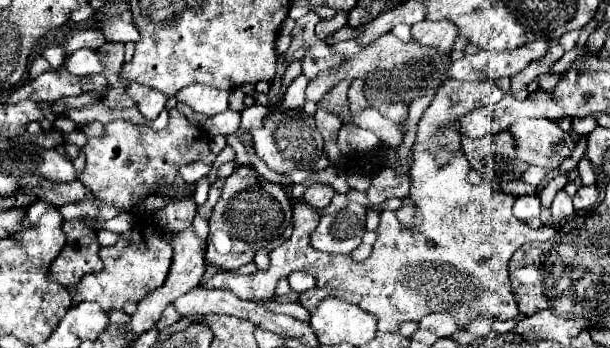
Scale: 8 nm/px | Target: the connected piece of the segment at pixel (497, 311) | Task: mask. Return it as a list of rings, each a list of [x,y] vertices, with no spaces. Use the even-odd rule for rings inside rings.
[[[488,79],[484,81],[483,80],[482,81],[460,80],[459,82],[449,82],[449,84],[445,86],[445,88],[441,88],[441,90],[438,90],[437,96],[435,96],[435,98],[433,99],[433,102],[431,102],[431,106],[429,106],[429,108],[425,110],[425,114],[421,116],[421,120],[419,120],[419,128],[417,128],[417,140],[415,140],[417,144],[415,144],[415,156],[413,156],[415,160],[413,160],[413,168],[411,168],[411,172],[413,172],[413,178],[411,178],[411,180],[413,180],[413,182],[411,182],[411,188],[410,188],[410,193],[415,193],[413,194],[413,200],[415,200],[415,210],[417,210],[417,218],[419,218],[419,224],[421,224],[417,232],[411,232],[411,230],[405,230],[405,228],[401,228],[401,224],[399,224],[399,220],[395,218],[395,212],[391,212],[391,210],[385,210],[385,212],[381,212],[381,228],[377,228],[377,242],[375,242],[375,246],[373,246],[373,254],[371,254],[371,256],[369,256],[367,260],[363,260],[363,262],[355,262],[355,260],[353,260],[351,256],[343,256],[343,254],[325,254],[325,252],[319,252],[319,250],[315,250],[315,248],[311,248],[311,246],[309,246],[309,236],[311,236],[311,232],[313,232],[313,230],[317,228],[317,224],[319,224],[319,214],[317,214],[317,210],[315,210],[315,208],[311,208],[311,206],[307,206],[307,204],[303,204],[303,202],[299,202],[299,204],[295,204],[295,208],[293,208],[293,216],[295,216],[295,218],[293,218],[293,220],[295,220],[295,222],[293,222],[293,234],[291,234],[291,238],[289,238],[289,240],[285,240],[285,242],[283,242],[283,244],[281,244],[279,248],[275,248],[275,250],[273,250],[273,252],[269,254],[269,258],[271,258],[271,264],[269,264],[269,268],[267,268],[267,270],[263,271],[258,269],[255,273],[250,275],[239,275],[239,274],[235,274],[235,272],[229,272],[229,274],[213,274],[211,278],[207,278],[207,280],[203,280],[203,282],[201,282],[201,286],[203,286],[203,288],[207,288],[207,290],[209,290],[209,288],[219,288],[219,290],[231,290],[231,292],[233,292],[235,296],[238,296],[239,298],[241,298],[241,300],[250,300],[250,301],[256,302],[257,304],[262,304],[265,301],[271,301],[272,298],[275,296],[275,289],[277,286],[277,282],[280,280],[280,278],[287,277],[291,272],[293,272],[293,270],[303,270],[303,272],[309,272],[309,274],[311,274],[311,276],[314,276],[315,280],[317,280],[317,286],[315,286],[313,290],[307,290],[307,292],[303,292],[303,294],[301,294],[301,300],[299,300],[299,302],[301,302],[301,306],[303,306],[303,308],[315,308],[315,306],[317,306],[317,304],[319,304],[319,302],[321,302],[323,298],[327,298],[327,296],[335,296],[335,298],[343,298],[343,300],[347,300],[347,302],[351,302],[351,304],[355,304],[355,306],[359,306],[359,308],[363,308],[365,312],[371,312],[371,314],[373,314],[373,316],[377,318],[377,324],[379,324],[379,330],[381,330],[381,332],[397,332],[397,330],[399,330],[399,326],[401,326],[403,322],[407,322],[407,320],[415,320],[415,322],[419,322],[419,320],[421,320],[421,318],[423,318],[425,314],[433,314],[433,312],[449,312],[449,314],[453,314],[453,316],[457,318],[457,324],[459,324],[461,328],[465,328],[465,324],[469,322],[469,316],[471,316],[471,318],[475,318],[475,316],[485,316],[485,318],[491,318],[491,316],[493,316],[493,318],[499,318],[499,320],[513,320],[513,318],[517,318],[517,316],[519,316],[519,308],[517,308],[517,300],[515,300],[515,294],[513,294],[513,290],[511,290],[511,280],[509,280],[509,260],[511,260],[511,256],[513,256],[513,252],[515,252],[515,250],[517,250],[519,246],[523,246],[525,242],[531,242],[531,240],[541,240],[541,238],[543,238],[543,236],[539,236],[541,232],[539,232],[539,230],[531,230],[531,228],[529,228],[527,224],[523,224],[523,222],[517,222],[517,220],[515,220],[515,216],[513,216],[513,212],[511,212],[511,206],[513,206],[513,200],[515,200],[515,196],[509,196],[509,194],[503,194],[503,192],[499,192],[499,194],[497,194],[497,192],[493,192],[493,190],[491,190],[491,184],[479,184],[479,186],[475,186],[475,184],[471,184],[471,182],[467,180],[467,176],[469,176],[469,170],[471,170],[471,166],[467,164],[467,158],[465,158],[465,156],[455,156],[455,160],[451,160],[451,164],[447,164],[447,168],[439,168],[439,166],[435,164],[435,160],[433,160],[433,156],[431,156],[431,152],[435,152],[435,148],[439,148],[439,144],[443,144],[443,148],[461,148],[461,144],[459,144],[459,136],[461,136],[461,134],[459,134],[459,128],[457,128],[457,126],[455,126],[453,122],[459,122],[459,120],[461,120],[461,116],[465,116],[467,112],[471,112],[471,110],[475,110],[477,106],[487,106],[487,104],[497,104],[497,102],[499,102],[499,100],[501,100],[503,96],[505,96],[505,92],[503,92],[503,90],[501,90],[501,88],[499,88],[499,86],[495,84],[495,82],[491,82],[491,80],[488,80]],[[451,90],[457,90],[457,92],[459,92],[459,96],[461,96],[461,102],[459,102],[459,104],[455,104],[455,106],[451,104],[451,96],[455,94],[455,91],[452,91],[449,98],[449,92],[451,92]],[[435,128],[439,128],[439,136],[441,136],[441,140],[439,140],[439,142],[435,142],[435,144],[431,144],[431,132],[433,132]]]

